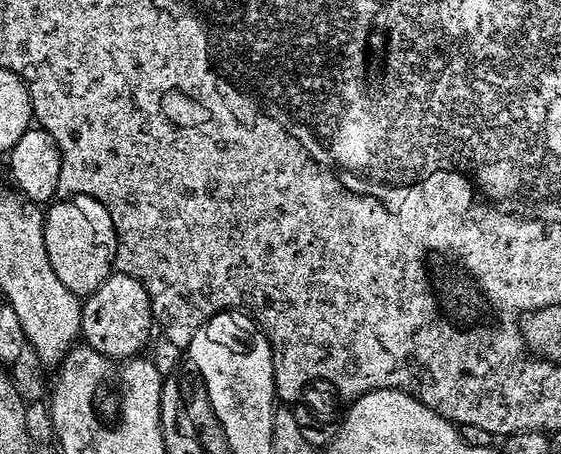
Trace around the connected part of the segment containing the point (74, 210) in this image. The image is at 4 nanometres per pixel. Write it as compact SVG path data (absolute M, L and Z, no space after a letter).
M55 200L43 215L43 240L57 280L83 300L113 273L113 234L106 221L95 223L79 200Z

